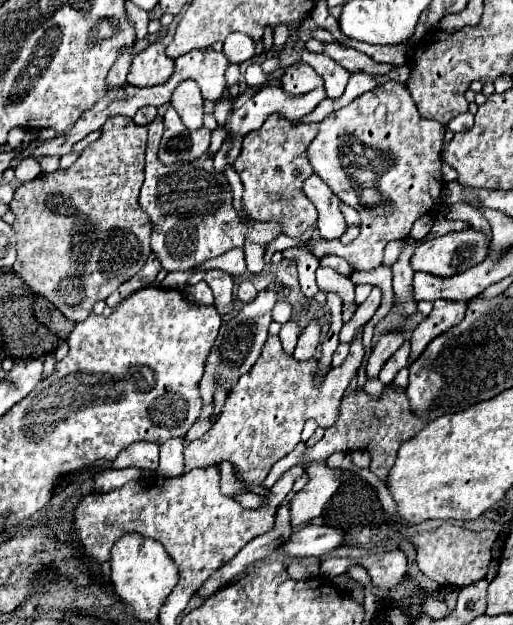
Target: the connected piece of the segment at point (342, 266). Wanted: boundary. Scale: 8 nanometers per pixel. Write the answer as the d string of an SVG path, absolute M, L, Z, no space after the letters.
M336 255L326 256L326 261L323 261L322 267L331 267L344 276L349 276L355 271L352 265L348 264L342 257Z

